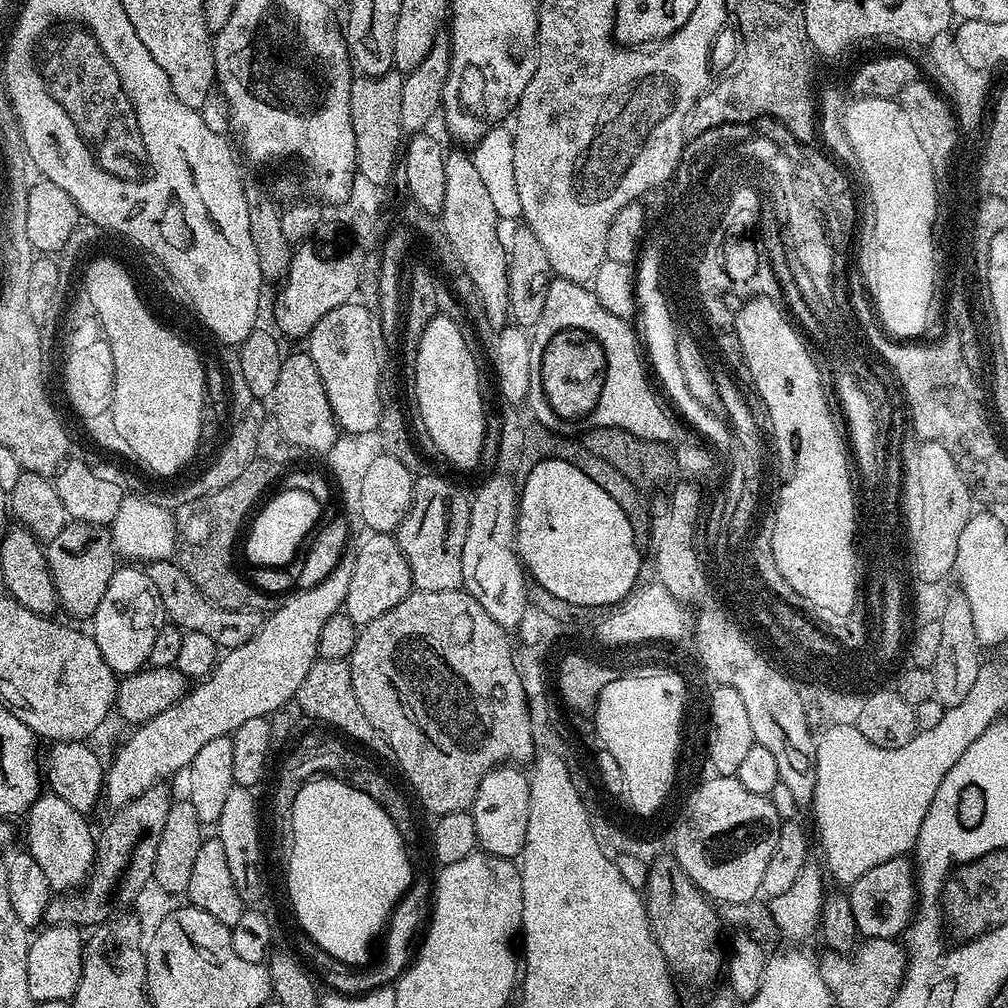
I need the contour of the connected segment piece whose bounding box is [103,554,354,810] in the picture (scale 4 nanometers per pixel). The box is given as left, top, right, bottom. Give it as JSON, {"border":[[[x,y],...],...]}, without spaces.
{"border":[[[345,554],[338,566],[330,570],[328,577],[318,582],[318,586],[300,588],[293,596],[285,595],[278,610],[265,615],[264,624],[255,636],[242,646],[225,651],[219,657],[216,667],[197,683],[200,685],[193,692],[192,689],[185,691],[184,697],[170,706],[170,710],[162,710],[162,714],[133,727],[132,737],[117,750],[112,765],[109,763],[104,773],[103,799],[108,800],[109,809],[126,806],[134,798],[138,798],[138,794],[163,785],[167,776],[172,776],[175,772],[183,773],[194,754],[198,754],[198,750],[202,750],[202,746],[206,746],[210,738],[231,736],[238,730],[238,726],[242,726],[242,722],[247,722],[250,718],[269,717],[284,704],[295,701],[296,691],[300,689],[306,674],[310,674],[310,666],[318,658],[318,638],[322,636],[322,626],[344,607],[346,590],[350,590],[350,574],[354,574],[352,556]]]}

